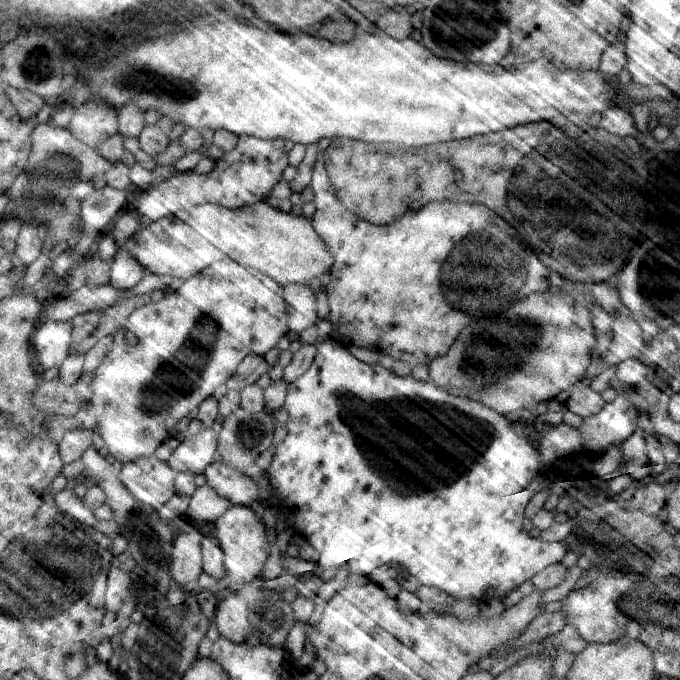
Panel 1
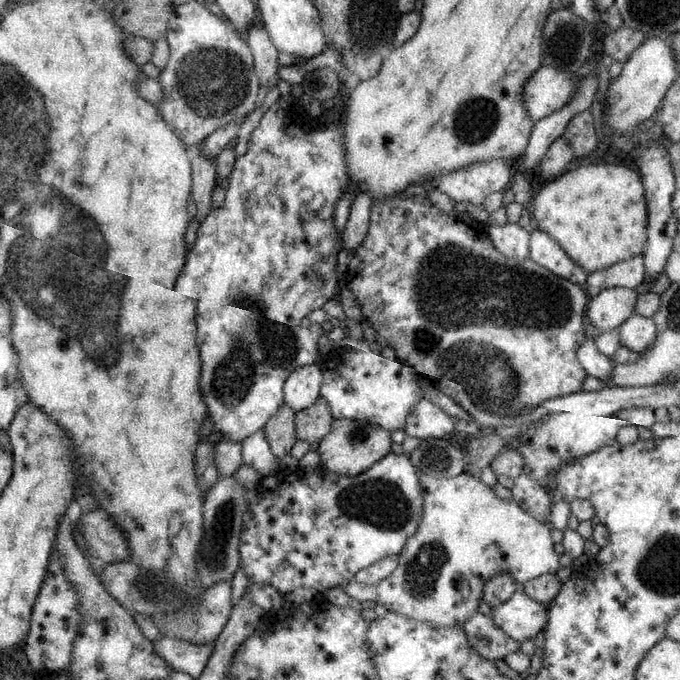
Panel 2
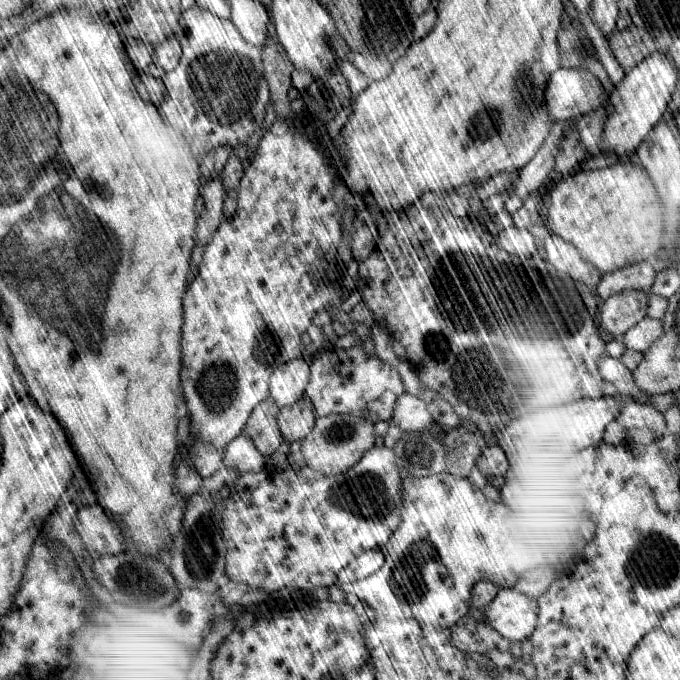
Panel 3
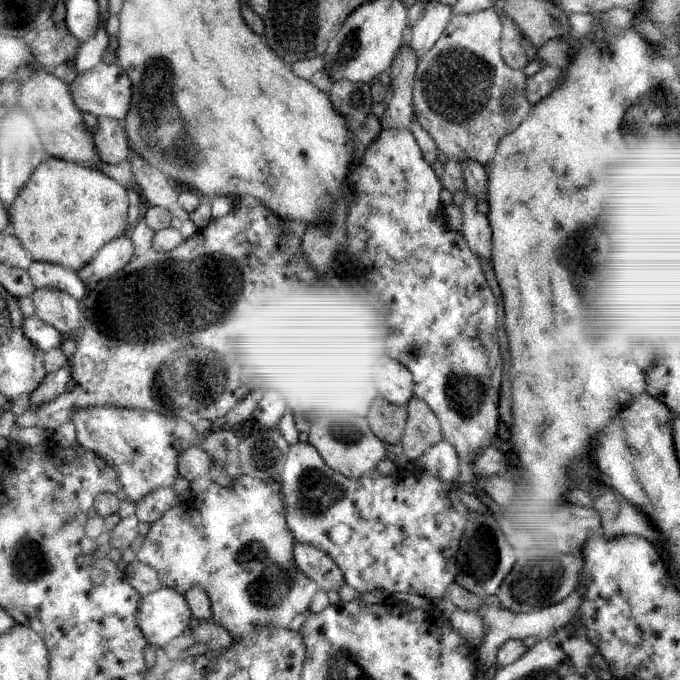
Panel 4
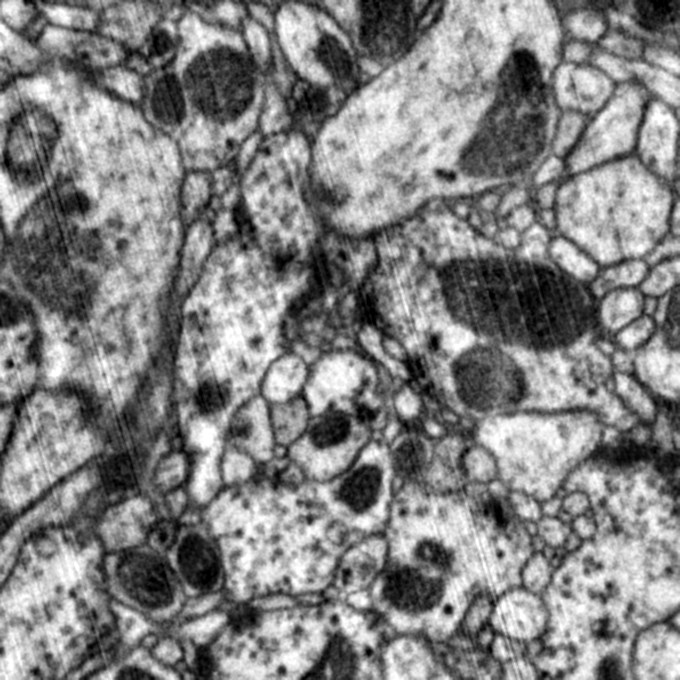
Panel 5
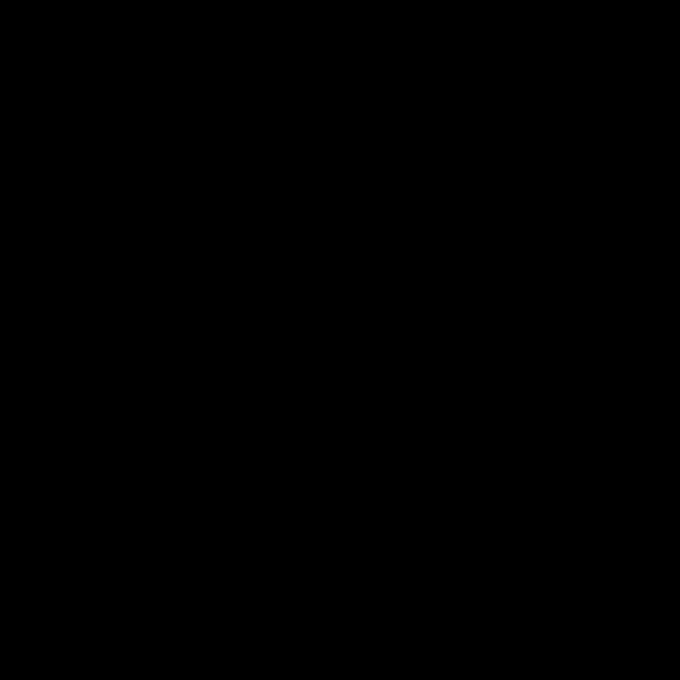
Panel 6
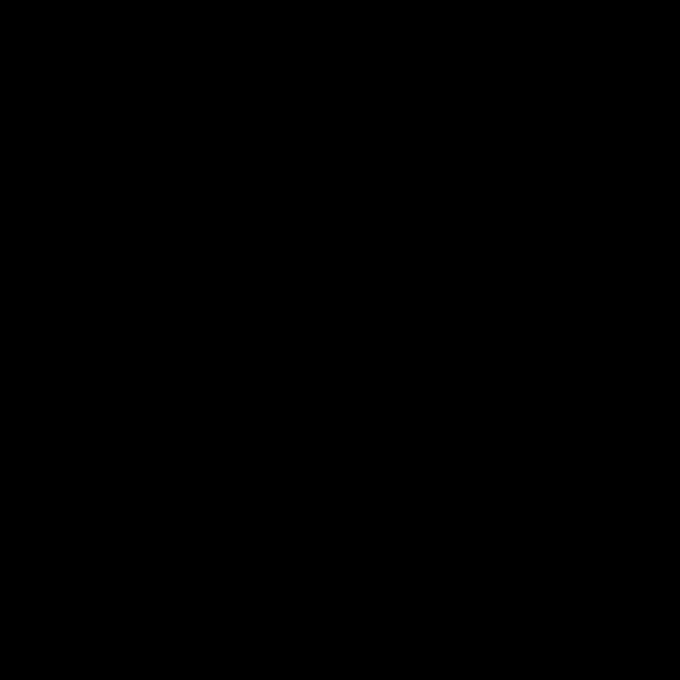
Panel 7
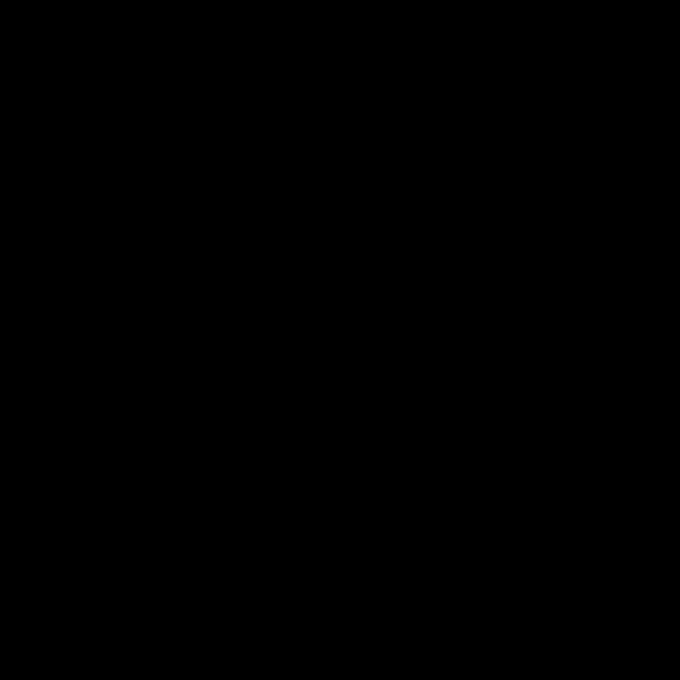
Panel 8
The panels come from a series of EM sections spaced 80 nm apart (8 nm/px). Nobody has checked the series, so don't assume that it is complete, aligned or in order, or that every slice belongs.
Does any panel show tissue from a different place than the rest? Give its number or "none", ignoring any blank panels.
1

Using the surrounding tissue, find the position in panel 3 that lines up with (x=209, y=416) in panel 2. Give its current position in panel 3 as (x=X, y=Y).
(x=197, y=412)

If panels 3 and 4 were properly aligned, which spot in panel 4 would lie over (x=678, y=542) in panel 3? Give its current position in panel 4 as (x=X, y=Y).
(x=1, y=542)

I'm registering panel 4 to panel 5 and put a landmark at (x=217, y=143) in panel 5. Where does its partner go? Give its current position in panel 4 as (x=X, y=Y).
(x=462, y=143)

